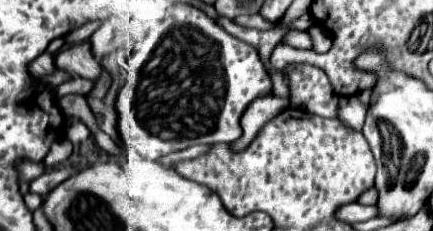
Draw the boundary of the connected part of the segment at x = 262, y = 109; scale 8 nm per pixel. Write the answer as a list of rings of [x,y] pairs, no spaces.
[[[275,95],[271,99],[255,99],[255,103],[251,103],[251,107],[247,107],[247,111],[243,113],[243,119],[241,119],[243,135],[235,143],[231,143],[231,149],[243,151],[255,139],[255,135],[261,131],[261,127],[267,121],[271,121],[275,115],[279,115],[285,105],[287,103]]]

